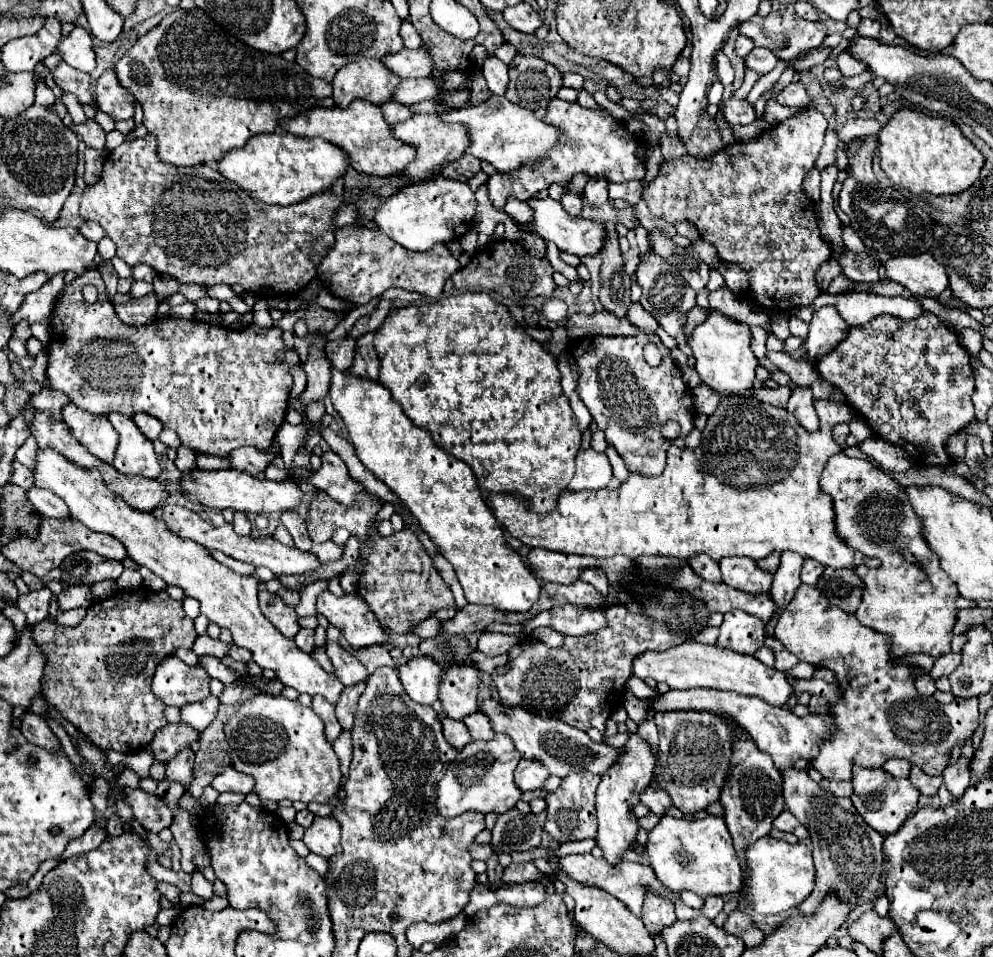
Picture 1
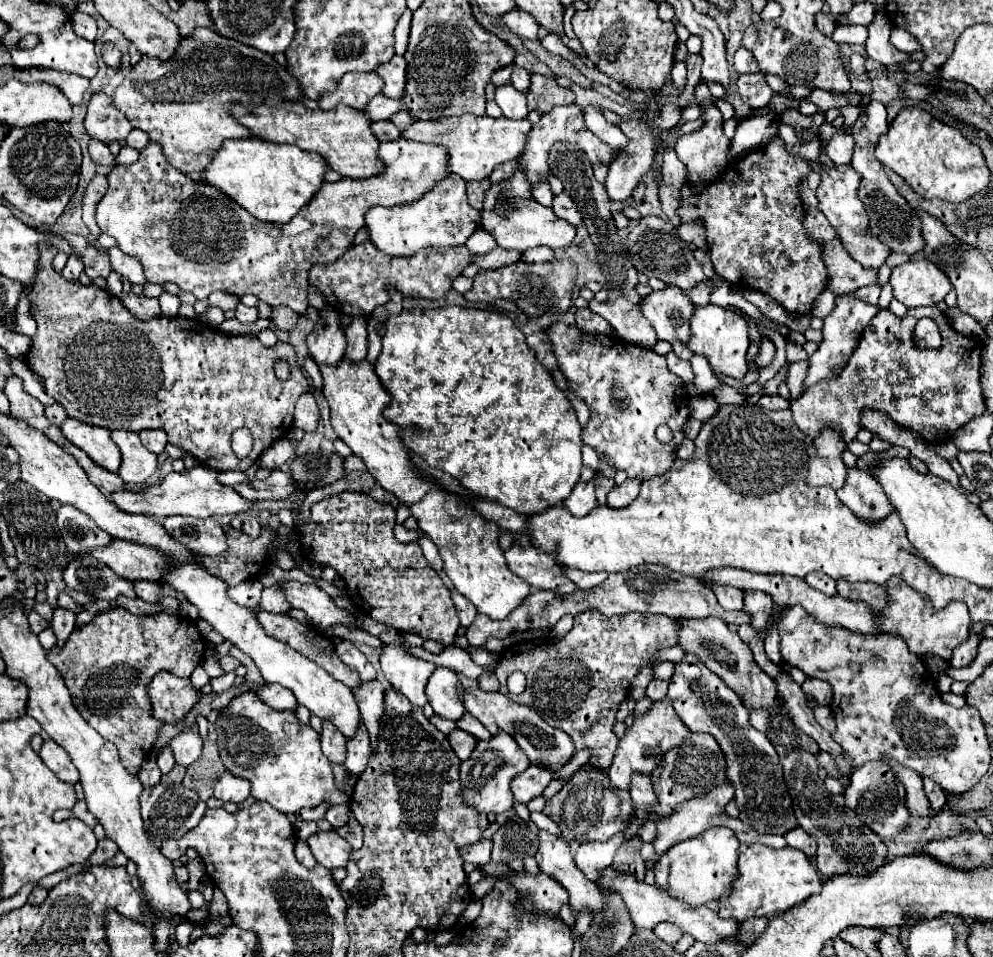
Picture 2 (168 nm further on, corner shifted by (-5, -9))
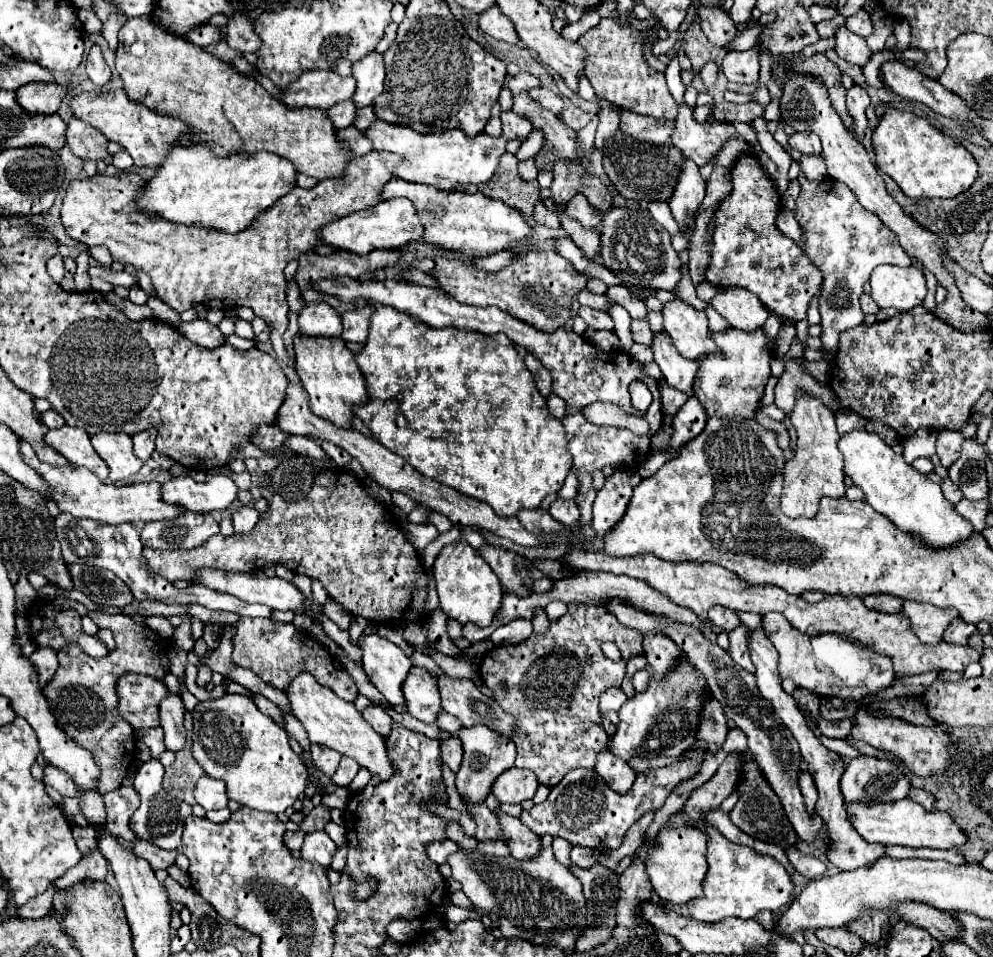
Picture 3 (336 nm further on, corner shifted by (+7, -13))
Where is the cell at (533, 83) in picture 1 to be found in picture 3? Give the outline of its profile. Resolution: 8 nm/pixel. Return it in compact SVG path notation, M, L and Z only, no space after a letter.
M534 89L534 91L530 91L530 97L534 99L534 101L538 101L544 109L548 109L548 111L552 111L552 113L560 113L562 111L562 97L560 95L556 95L554 91L548 91L548 89Z

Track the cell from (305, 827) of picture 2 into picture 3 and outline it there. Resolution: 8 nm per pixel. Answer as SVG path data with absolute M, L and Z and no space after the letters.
M316 805L308 817L304 817L304 821L300 823L300 829L310 833L310 831L318 831L324 829L324 825L330 821L330 809L324 805Z

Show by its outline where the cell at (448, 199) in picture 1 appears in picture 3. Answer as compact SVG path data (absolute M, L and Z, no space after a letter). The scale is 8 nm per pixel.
M390 199L380 201L374 207L368 207L364 211L352 213L348 217L342 217L338 221L332 221L332 225L326 225L320 231L320 241L324 245L332 245L340 251L350 251L356 255L368 255L374 249L396 249L412 241L420 241L424 233L424 227L418 219L416 207L408 199Z

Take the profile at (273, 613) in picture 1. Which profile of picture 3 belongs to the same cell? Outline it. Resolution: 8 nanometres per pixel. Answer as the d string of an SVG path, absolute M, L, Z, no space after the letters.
M242 617L236 623L236 633L232 637L232 661L244 669L250 669L254 675L258 675L262 681L276 689L288 689L292 677L300 673L310 673L322 687L332 689L338 697L342 697L348 703L354 703L358 689L352 677L344 671L340 661L332 657L320 643L312 641L310 637L304 637L302 633L290 625L290 623L280 623L274 619L252 619L252 617Z

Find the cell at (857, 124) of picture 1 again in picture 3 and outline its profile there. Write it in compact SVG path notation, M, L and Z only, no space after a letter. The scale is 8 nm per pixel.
M802 155L800 157L800 167L802 167L802 173L808 181L822 181L824 177L828 177L826 173L826 165L824 165L824 159L822 157L812 157L812 155Z

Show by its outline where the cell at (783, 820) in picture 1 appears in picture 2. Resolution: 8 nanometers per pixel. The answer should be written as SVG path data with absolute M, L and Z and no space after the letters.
M796 827L796 829L790 829L786 835L784 835L786 843L794 849L800 849L802 853L806 853L808 857L814 857L816 855L816 841L802 829L802 827Z

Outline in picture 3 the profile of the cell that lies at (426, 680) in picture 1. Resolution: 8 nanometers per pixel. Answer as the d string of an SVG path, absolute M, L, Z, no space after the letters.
M372 633L362 635L358 639L362 649L362 667L374 687L384 695L384 699L392 705L402 705L402 683L412 667L408 655L398 649L388 639Z

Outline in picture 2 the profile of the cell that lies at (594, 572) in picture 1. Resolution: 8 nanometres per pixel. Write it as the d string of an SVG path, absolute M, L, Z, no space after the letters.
M564 569L564 573L566 573L580 589L596 587L596 585L600 585L600 583L608 577L604 571L596 571L596 573L580 573L580 571L574 571L574 569Z

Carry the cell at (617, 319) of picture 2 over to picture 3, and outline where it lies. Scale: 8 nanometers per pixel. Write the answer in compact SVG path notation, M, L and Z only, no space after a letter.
M580 307L580 317L586 321L586 325L590 329L608 329L608 331L614 329L612 317L608 317L608 313L604 313L604 311L594 311L594 309L588 309L588 307Z

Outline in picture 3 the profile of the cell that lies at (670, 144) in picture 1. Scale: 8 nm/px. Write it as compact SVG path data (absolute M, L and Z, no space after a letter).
M656 201L656 203L650 203L650 207L648 207L648 211L650 211L650 215L670 233L670 235L674 235L674 233L678 233L678 225L676 225L676 221L672 219L672 213L670 213L670 207L666 205L666 203L660 203L660 201Z

